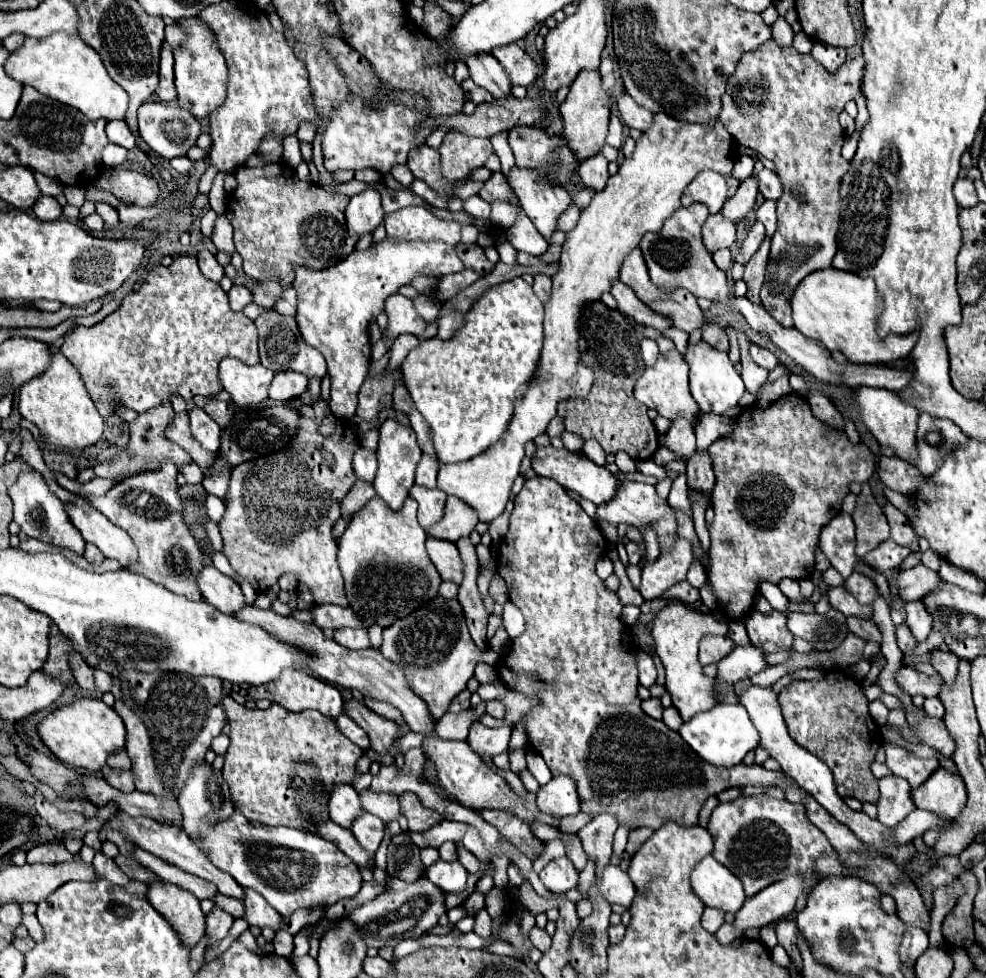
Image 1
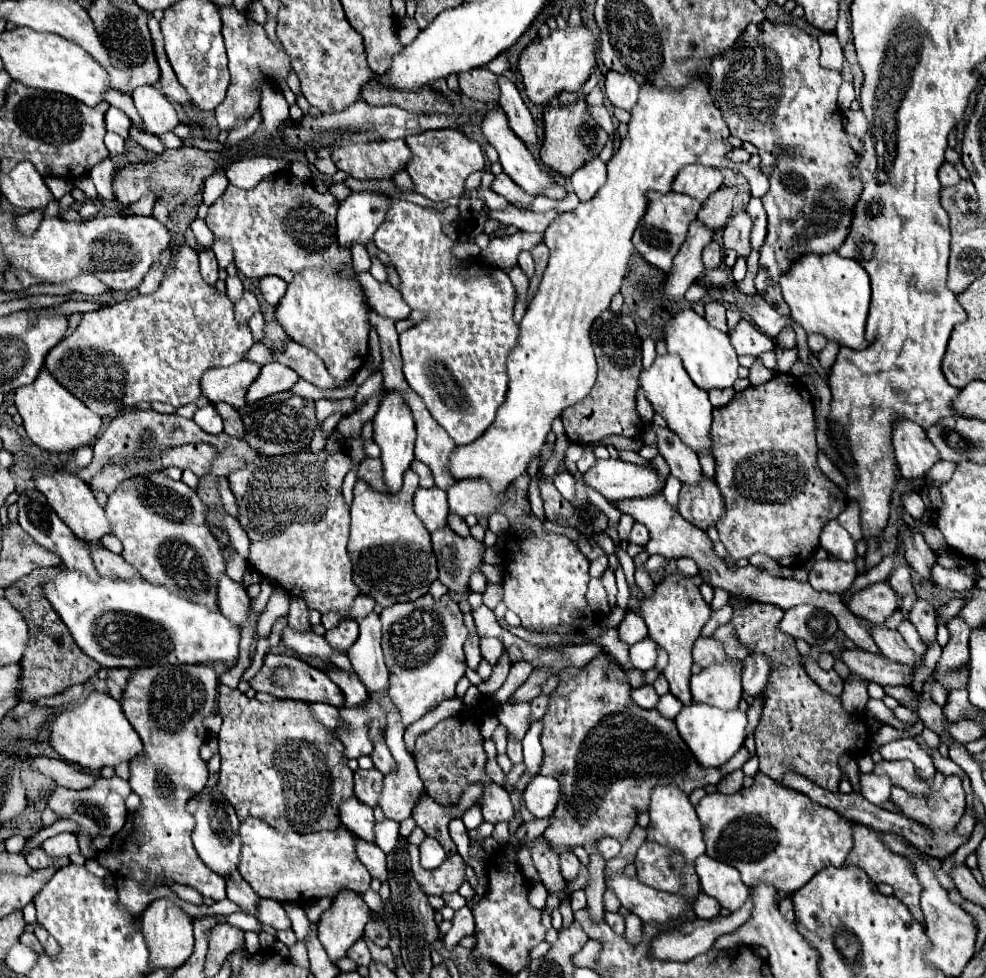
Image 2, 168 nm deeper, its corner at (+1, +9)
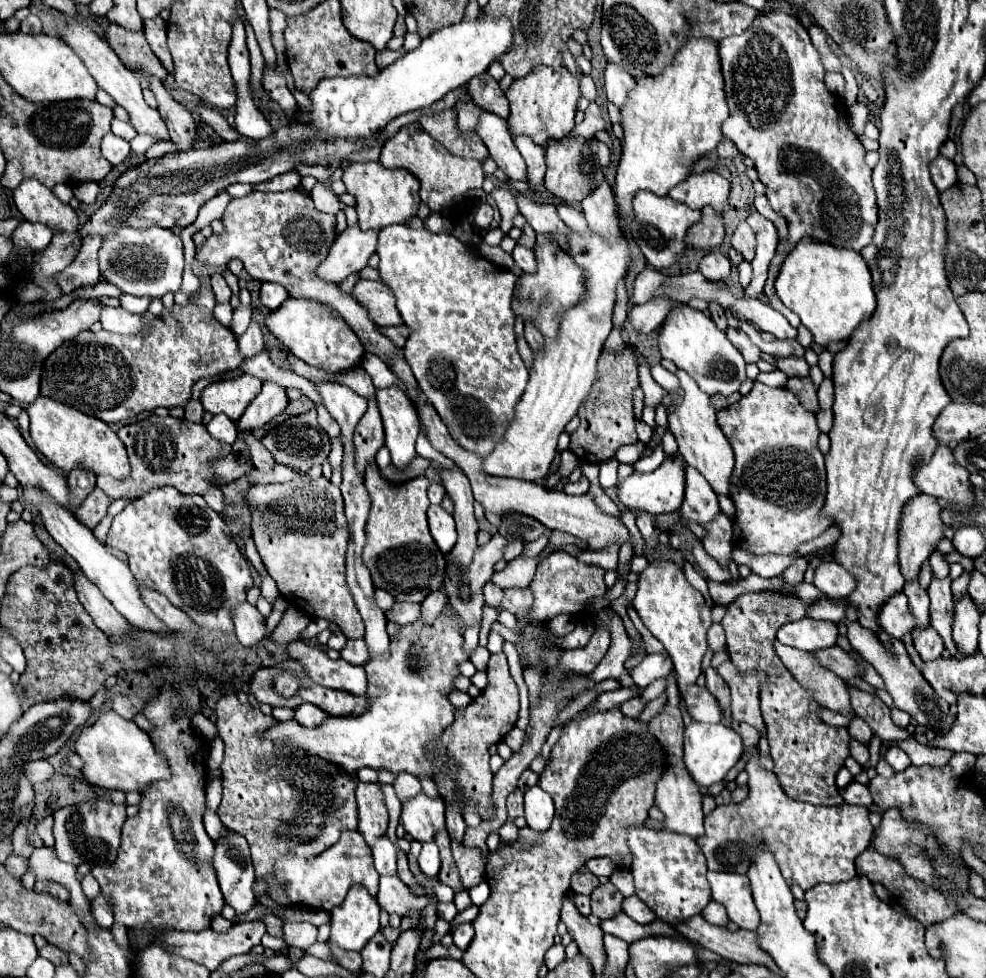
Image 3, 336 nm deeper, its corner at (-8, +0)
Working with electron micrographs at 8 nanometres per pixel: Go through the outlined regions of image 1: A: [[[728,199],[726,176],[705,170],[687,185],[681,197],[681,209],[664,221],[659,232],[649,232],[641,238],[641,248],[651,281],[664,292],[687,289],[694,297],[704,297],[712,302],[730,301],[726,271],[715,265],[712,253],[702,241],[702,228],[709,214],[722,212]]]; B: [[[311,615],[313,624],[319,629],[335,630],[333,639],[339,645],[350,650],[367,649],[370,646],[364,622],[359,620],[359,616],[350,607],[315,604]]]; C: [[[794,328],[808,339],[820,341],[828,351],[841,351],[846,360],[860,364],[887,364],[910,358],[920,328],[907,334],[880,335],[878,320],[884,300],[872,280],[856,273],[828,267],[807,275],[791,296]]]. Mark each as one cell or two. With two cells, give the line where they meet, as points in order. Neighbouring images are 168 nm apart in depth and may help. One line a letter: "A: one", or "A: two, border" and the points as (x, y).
A: two, border (682, 206), (687, 206), (693, 202), (701, 202), (706, 206), (709, 213)
B: two, border (363, 626), (341, 626), (335, 630)
C: one

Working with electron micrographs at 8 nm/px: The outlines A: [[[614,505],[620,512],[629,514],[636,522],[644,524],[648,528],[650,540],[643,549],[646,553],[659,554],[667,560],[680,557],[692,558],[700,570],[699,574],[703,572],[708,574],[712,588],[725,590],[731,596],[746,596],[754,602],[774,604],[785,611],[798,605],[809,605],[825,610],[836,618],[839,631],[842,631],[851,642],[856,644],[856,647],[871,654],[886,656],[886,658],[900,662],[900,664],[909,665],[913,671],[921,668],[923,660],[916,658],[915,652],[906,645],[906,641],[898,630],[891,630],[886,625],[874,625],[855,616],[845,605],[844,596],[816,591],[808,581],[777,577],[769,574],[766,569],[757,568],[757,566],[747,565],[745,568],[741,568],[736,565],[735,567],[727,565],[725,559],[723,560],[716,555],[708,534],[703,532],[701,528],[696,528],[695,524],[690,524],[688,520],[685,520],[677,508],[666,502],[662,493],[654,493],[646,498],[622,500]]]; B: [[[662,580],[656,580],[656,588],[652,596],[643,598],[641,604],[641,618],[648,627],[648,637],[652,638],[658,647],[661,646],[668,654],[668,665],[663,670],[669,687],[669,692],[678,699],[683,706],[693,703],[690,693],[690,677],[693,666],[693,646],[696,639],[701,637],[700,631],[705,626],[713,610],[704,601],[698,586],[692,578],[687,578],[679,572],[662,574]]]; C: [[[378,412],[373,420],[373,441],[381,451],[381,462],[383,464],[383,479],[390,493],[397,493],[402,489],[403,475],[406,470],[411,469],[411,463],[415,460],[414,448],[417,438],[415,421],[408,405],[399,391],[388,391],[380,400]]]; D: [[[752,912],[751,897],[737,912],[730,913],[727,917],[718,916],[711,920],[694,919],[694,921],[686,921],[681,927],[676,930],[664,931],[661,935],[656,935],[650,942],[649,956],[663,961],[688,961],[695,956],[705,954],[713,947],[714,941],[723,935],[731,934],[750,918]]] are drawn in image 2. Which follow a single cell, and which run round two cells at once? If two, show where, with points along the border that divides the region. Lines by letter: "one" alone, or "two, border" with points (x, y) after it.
A: two, border (875, 625), (869, 631), (869, 634), (882, 654)
B: one
C: one
D: one

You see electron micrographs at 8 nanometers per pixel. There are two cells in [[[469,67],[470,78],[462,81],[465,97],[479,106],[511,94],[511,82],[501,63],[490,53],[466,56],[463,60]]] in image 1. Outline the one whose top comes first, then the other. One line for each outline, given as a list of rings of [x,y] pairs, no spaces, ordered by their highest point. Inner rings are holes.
[[[479,53],[466,56],[463,60],[469,67],[470,79],[487,90],[494,99],[500,99],[511,94],[511,82],[501,63],[490,53]]]
[[[470,78],[462,81],[461,88],[464,91],[466,99],[475,103],[476,106],[479,106],[480,103],[486,103],[494,100],[491,93],[488,93],[487,90],[483,88],[479,88],[479,85],[476,85]]]

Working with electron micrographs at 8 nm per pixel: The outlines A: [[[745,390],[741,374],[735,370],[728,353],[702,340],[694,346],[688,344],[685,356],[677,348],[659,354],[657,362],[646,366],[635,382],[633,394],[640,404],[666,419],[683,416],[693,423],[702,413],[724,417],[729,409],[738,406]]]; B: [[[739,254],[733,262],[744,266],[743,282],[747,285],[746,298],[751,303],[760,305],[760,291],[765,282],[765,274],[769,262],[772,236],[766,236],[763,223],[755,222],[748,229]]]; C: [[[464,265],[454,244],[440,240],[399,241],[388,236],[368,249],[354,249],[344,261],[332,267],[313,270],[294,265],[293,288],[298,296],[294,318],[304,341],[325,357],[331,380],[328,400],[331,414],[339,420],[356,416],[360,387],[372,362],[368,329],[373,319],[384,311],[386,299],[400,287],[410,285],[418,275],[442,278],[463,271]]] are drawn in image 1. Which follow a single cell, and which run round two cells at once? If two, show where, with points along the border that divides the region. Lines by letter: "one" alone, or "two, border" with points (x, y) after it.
A: two, border (684, 356), (688, 368), (689, 392), (702, 412)
B: two, border (766, 236), (758, 249), (743, 265)
C: one

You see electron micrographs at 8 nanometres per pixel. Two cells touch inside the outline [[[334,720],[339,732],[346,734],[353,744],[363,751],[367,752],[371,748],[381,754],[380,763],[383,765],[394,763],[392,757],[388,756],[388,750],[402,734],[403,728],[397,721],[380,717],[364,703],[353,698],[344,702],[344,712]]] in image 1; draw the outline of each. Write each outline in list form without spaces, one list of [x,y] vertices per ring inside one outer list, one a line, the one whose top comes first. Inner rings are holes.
[[[353,698],[344,702],[344,712],[365,730],[370,739],[370,748],[382,756],[380,763],[393,764],[392,757],[388,756],[388,750],[402,734],[403,728],[399,726],[399,723],[380,717],[379,714],[368,709],[364,703]]]
[[[342,712],[334,718],[334,720],[339,732],[346,734],[346,737],[349,738],[350,741],[353,741],[353,744],[358,745],[363,751],[367,752],[367,750],[369,750],[369,736],[355,721],[351,720],[351,717],[348,717],[345,712]]]

